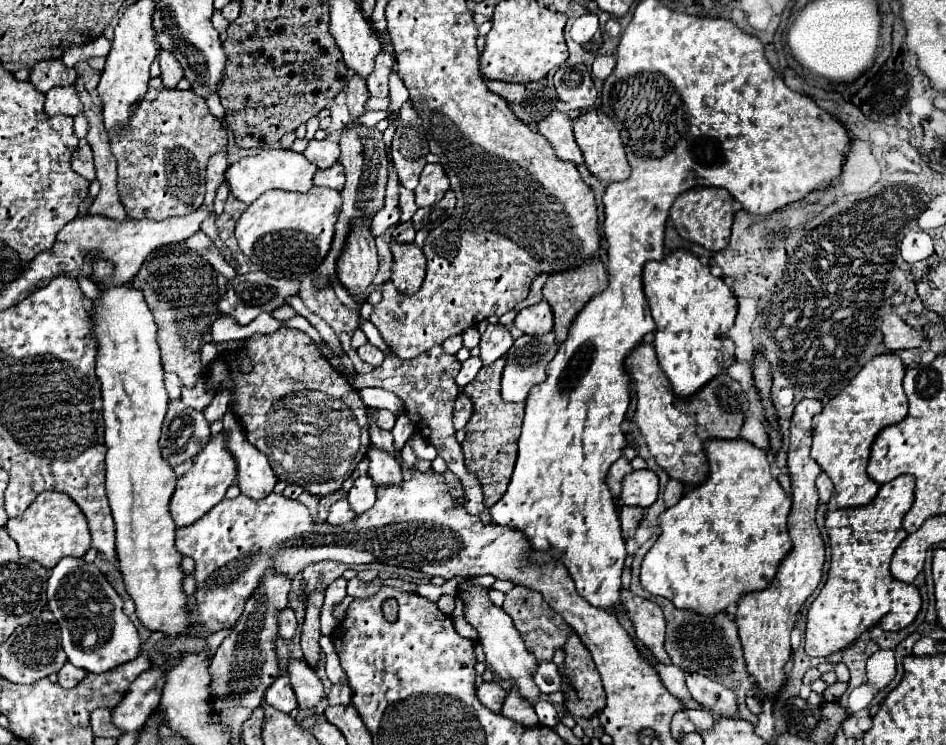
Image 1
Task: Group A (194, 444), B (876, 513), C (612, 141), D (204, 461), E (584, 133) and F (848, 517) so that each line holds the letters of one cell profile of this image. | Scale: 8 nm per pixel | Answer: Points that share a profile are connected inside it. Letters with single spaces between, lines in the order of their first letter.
A
B F
C E
D

